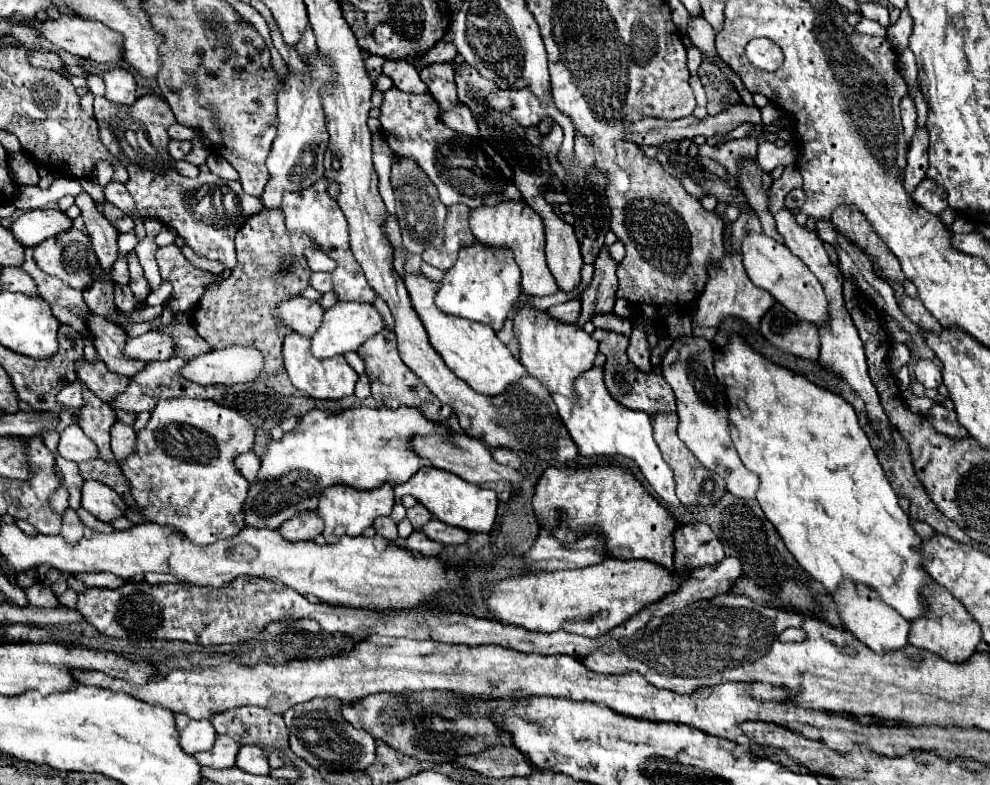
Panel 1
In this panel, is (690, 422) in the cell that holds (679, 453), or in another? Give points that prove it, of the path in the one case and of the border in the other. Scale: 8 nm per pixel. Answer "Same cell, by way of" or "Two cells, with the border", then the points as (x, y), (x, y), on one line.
Two cells, with the border (677, 413), (679, 415), (679, 425), (677, 428), (679, 438), (705, 468), (719, 475), (725, 481), (726, 491)

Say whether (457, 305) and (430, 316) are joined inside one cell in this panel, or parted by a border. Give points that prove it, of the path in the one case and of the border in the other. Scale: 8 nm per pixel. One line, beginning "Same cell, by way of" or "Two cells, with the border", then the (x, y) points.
Two cells, with the border (440, 283), (440, 286), (436, 289), (434, 301), (435, 306), (441, 312), (452, 317), (486, 324), (497, 333)

